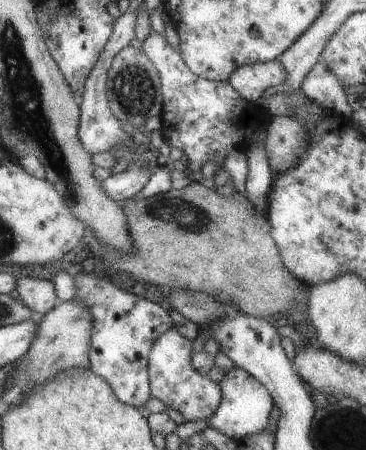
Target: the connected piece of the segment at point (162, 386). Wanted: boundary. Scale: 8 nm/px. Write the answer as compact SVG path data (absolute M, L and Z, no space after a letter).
M175 328L165 331L152 346L148 356L147 374L151 397L156 397L166 407L171 407L183 417L184 422L194 425L205 421L220 403L220 387L212 379L198 375L190 365L192 342L182 337Z

